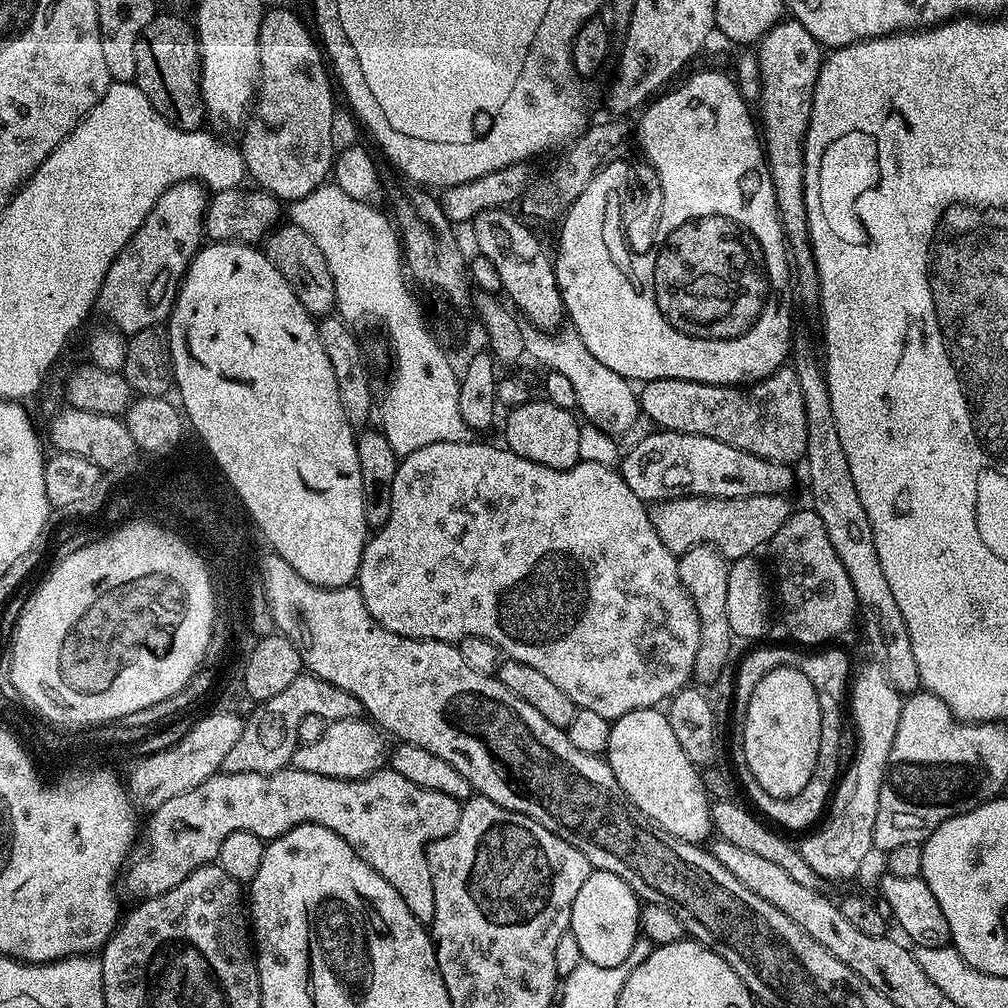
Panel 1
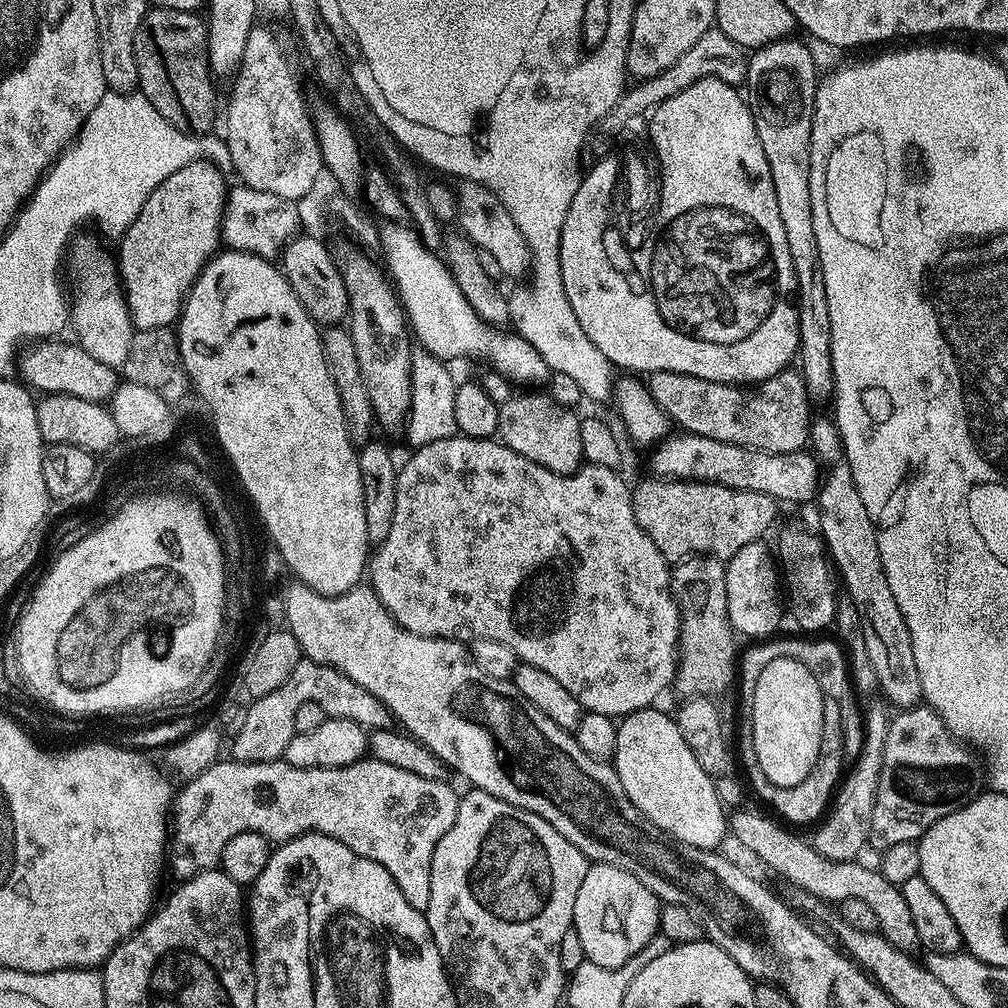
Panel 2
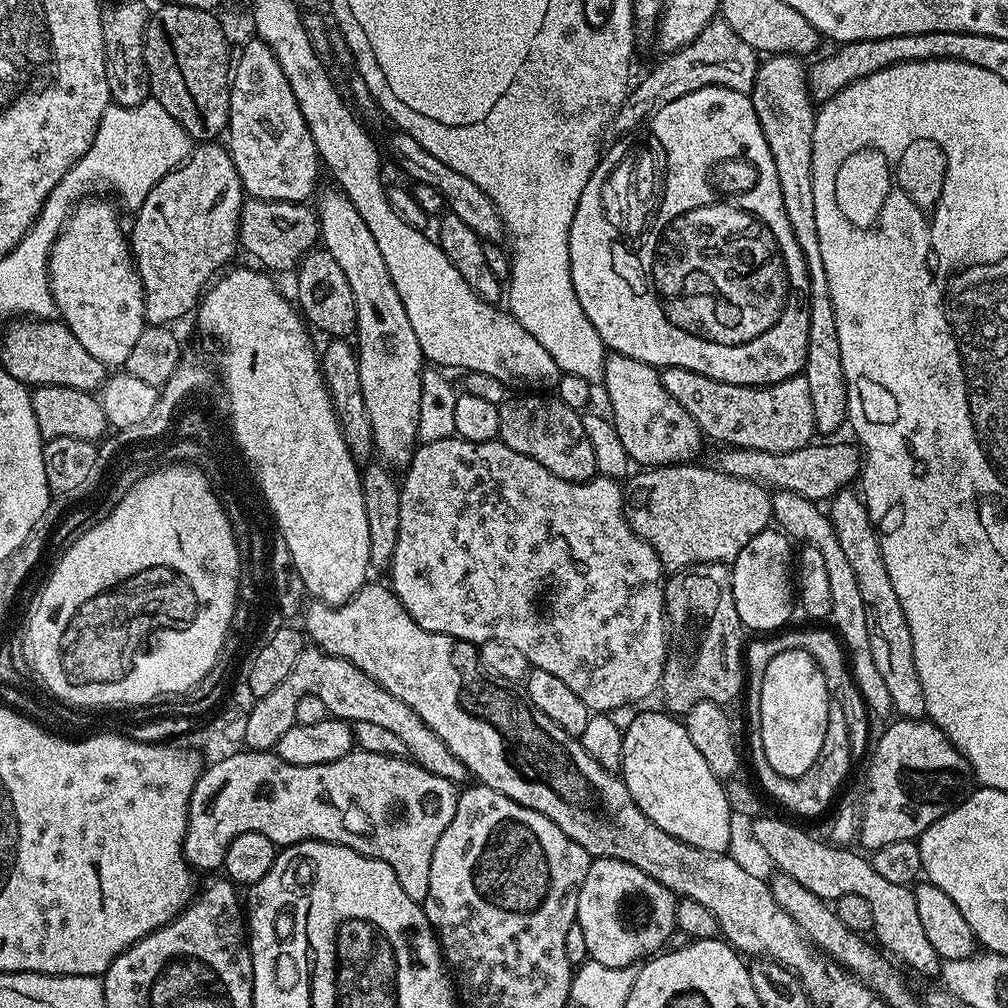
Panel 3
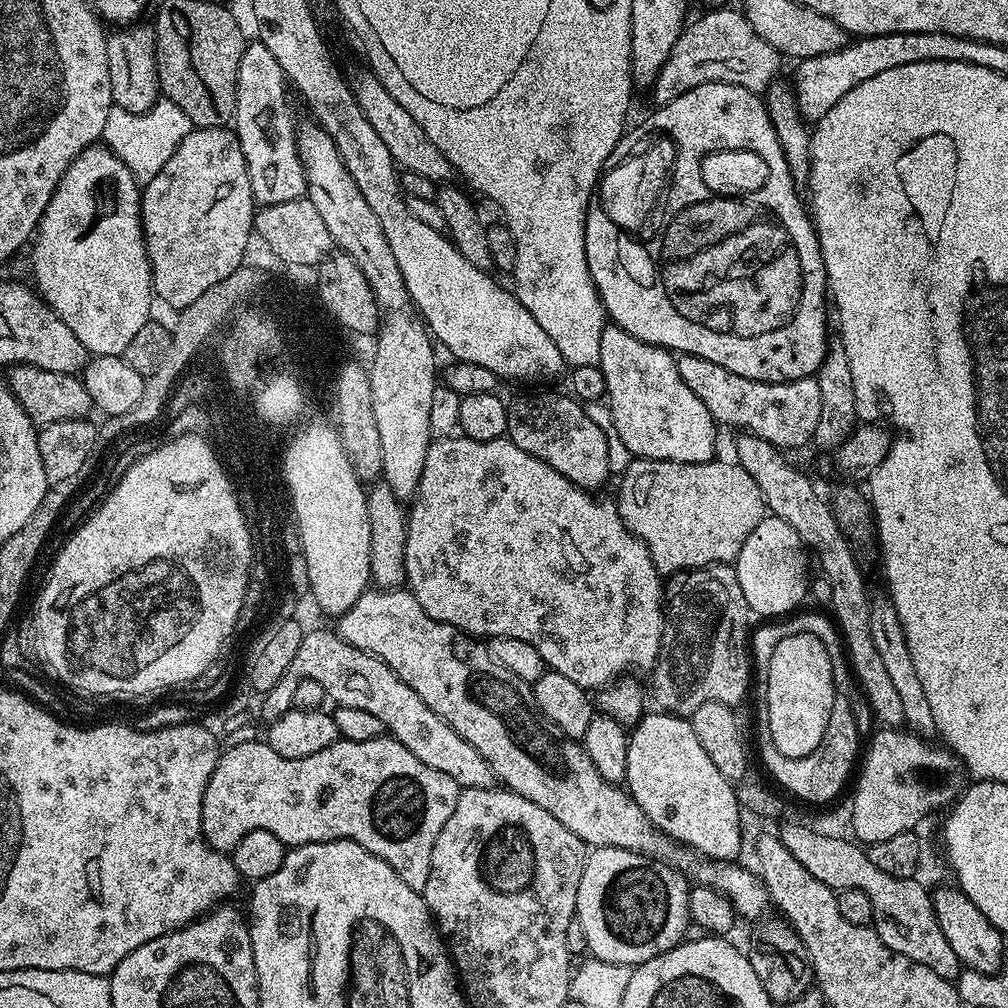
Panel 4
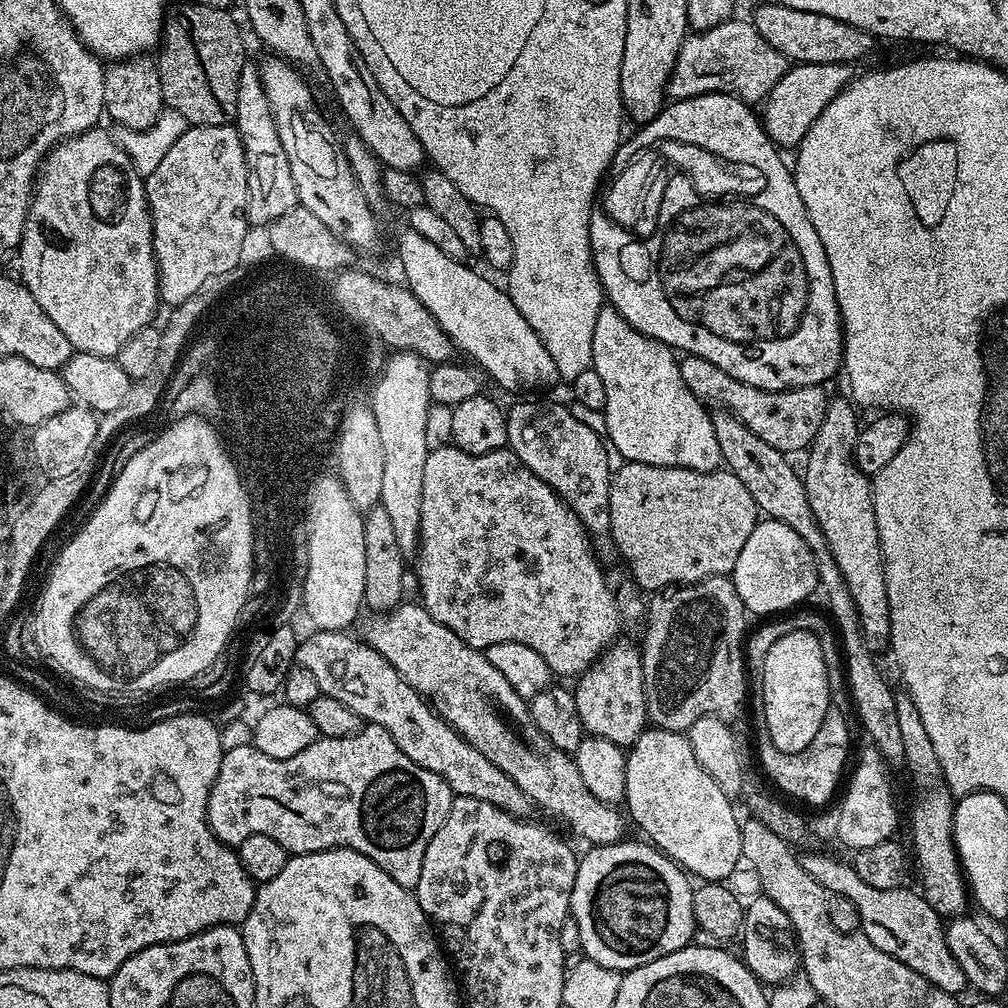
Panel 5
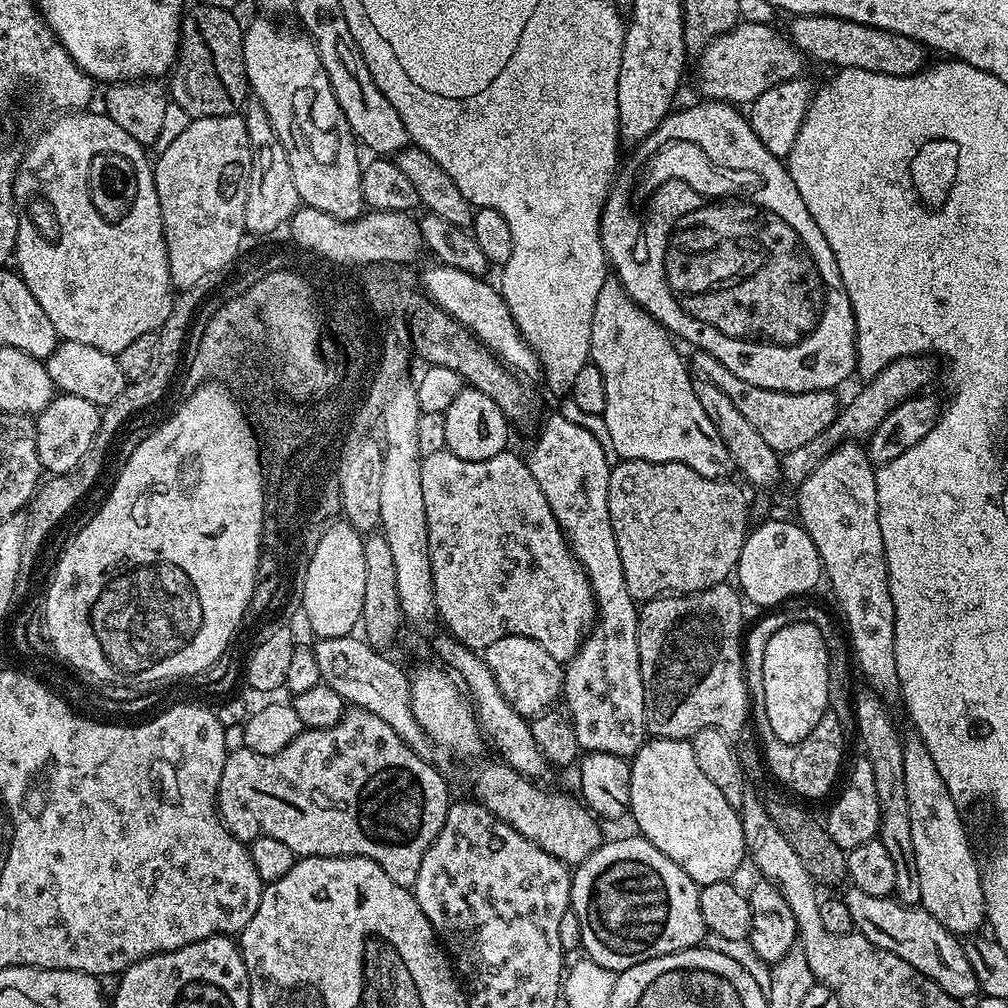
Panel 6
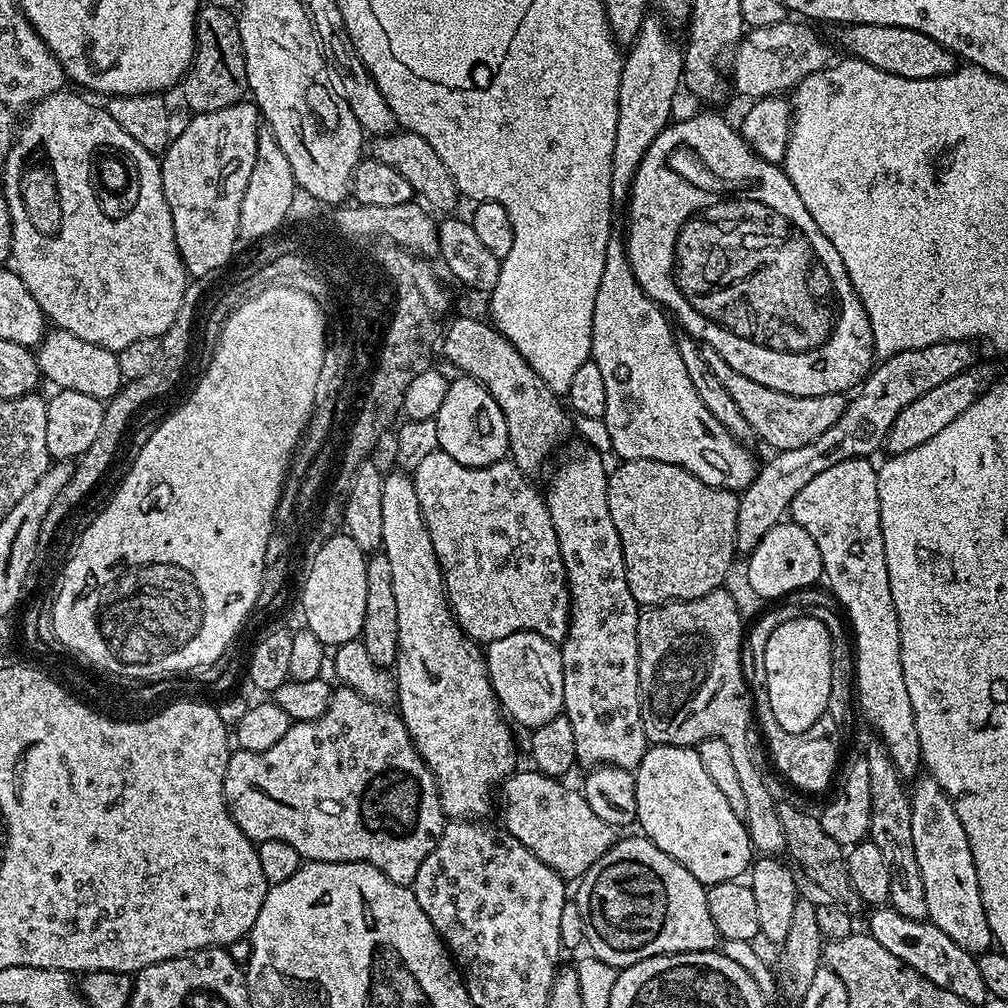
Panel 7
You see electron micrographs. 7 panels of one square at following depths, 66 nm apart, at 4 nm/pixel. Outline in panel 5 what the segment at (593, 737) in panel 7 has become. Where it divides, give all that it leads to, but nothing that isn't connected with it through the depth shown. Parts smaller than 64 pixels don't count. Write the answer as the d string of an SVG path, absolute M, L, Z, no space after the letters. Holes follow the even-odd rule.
M532 398L521 399L524 400L521 404L507 409L507 447L568 503L568 508L574 510L589 537L607 537L610 533L608 507L614 468L608 465L609 449L601 433L596 433L586 421L579 420L564 404L539 404L528 399ZM625 638L608 645L574 684L574 702L578 702L578 718L585 733L601 736L621 746L631 746L649 723L642 652Z

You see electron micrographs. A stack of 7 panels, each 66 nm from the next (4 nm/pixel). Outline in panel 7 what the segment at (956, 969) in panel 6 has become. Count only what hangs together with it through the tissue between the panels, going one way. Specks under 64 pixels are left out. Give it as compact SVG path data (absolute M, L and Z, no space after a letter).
M876 906L868 916L867 935L878 942L884 949L890 950L894 958L898 958L906 966L918 970L922 978L934 982L934 986L942 986L942 990L950 990L950 994L958 994L970 1006L983 1006L990 999L986 990L986 982L982 982L982 974L978 970L978 962L973 953L962 950L958 942L942 934L938 926L928 920L915 920L898 914L891 906Z

